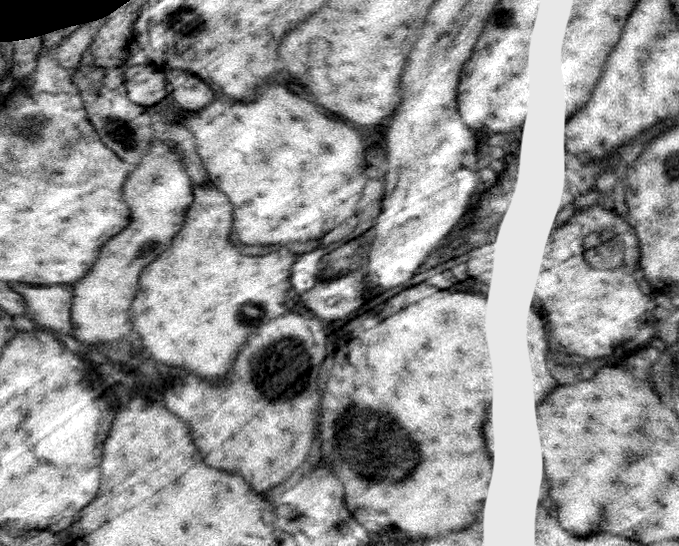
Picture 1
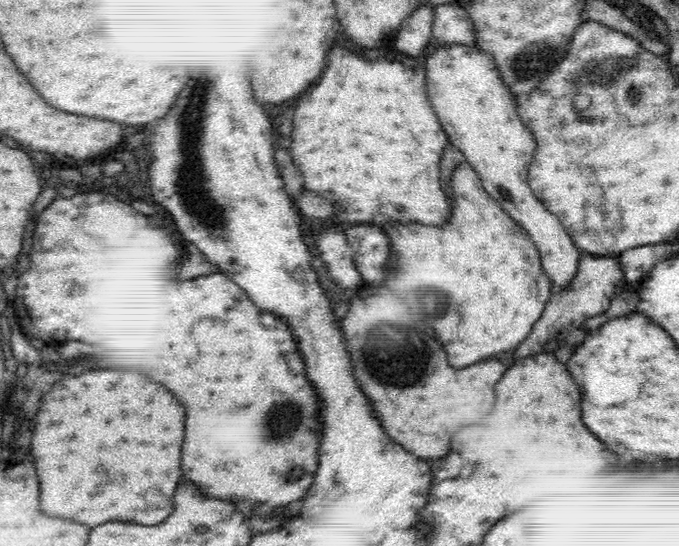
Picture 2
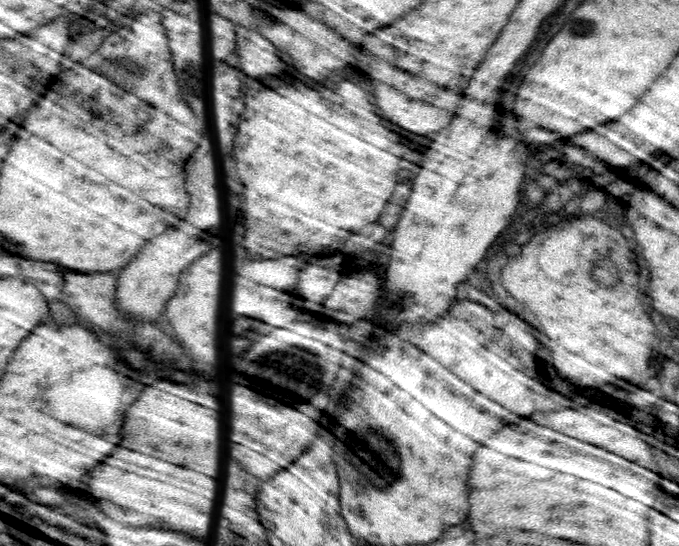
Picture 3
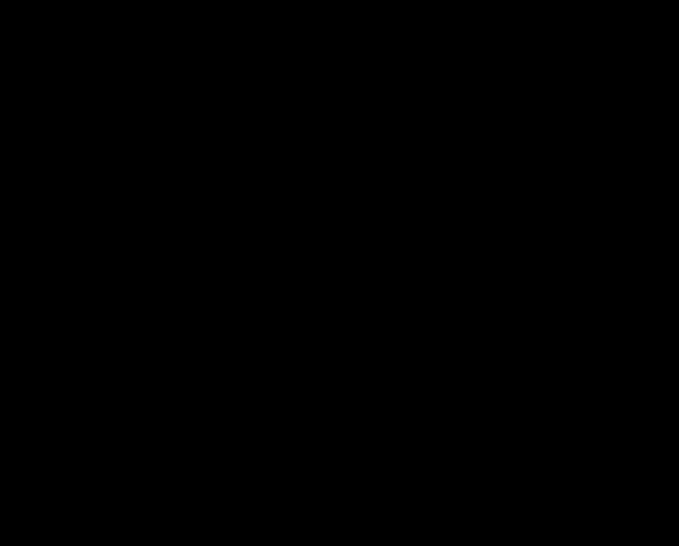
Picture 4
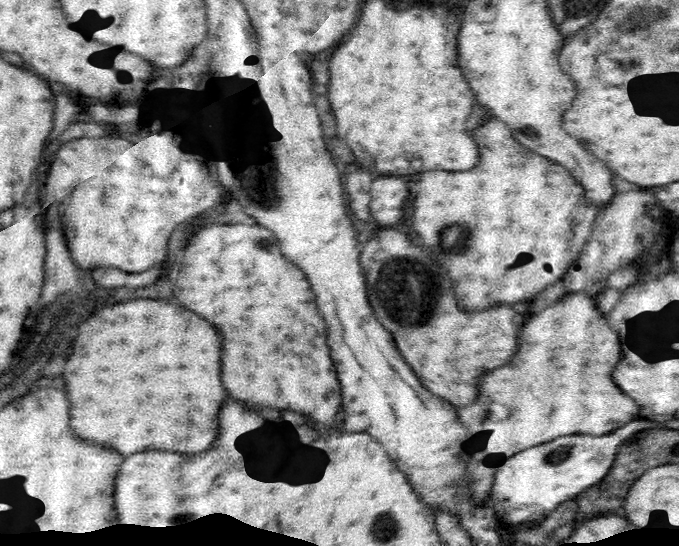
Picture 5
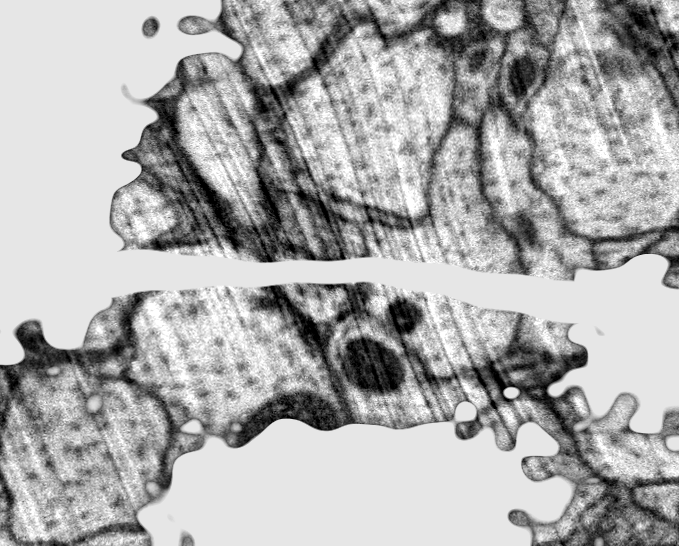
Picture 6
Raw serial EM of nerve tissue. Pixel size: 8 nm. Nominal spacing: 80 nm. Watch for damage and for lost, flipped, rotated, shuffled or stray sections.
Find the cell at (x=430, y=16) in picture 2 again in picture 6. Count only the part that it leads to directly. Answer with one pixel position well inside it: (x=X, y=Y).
(x=452, y=20)

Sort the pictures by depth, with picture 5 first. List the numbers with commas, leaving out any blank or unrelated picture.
5, 2, 3, 1, 6

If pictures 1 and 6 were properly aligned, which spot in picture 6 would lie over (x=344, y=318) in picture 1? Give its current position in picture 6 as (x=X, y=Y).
(x=308, y=314)

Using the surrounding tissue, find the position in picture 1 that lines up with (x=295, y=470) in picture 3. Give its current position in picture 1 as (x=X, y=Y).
(x=297, y=482)

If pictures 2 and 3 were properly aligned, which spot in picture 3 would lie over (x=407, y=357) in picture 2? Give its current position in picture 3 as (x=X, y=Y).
(x=271, y=378)

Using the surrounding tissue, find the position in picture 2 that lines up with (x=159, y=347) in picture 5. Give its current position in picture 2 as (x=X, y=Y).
(x=128, y=420)

